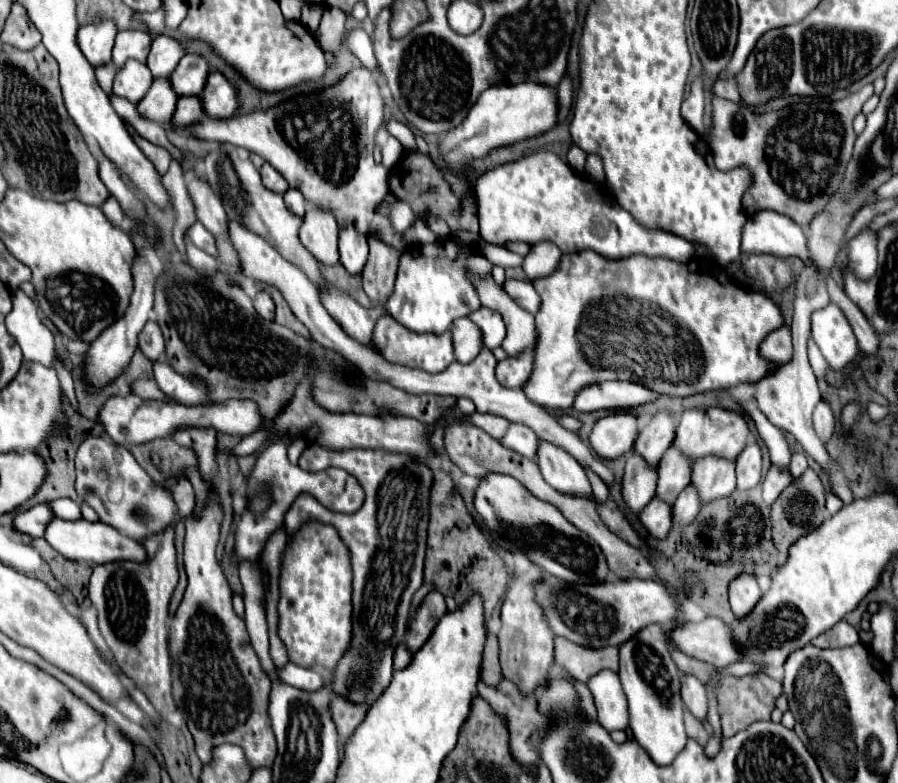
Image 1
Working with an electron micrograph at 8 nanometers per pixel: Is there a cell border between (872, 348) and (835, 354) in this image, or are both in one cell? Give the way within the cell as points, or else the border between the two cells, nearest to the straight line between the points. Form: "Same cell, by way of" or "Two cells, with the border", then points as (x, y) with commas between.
Two cells, with the border (831, 301), (839, 303), (840, 308), (844, 311), (856, 335), (861, 351)

